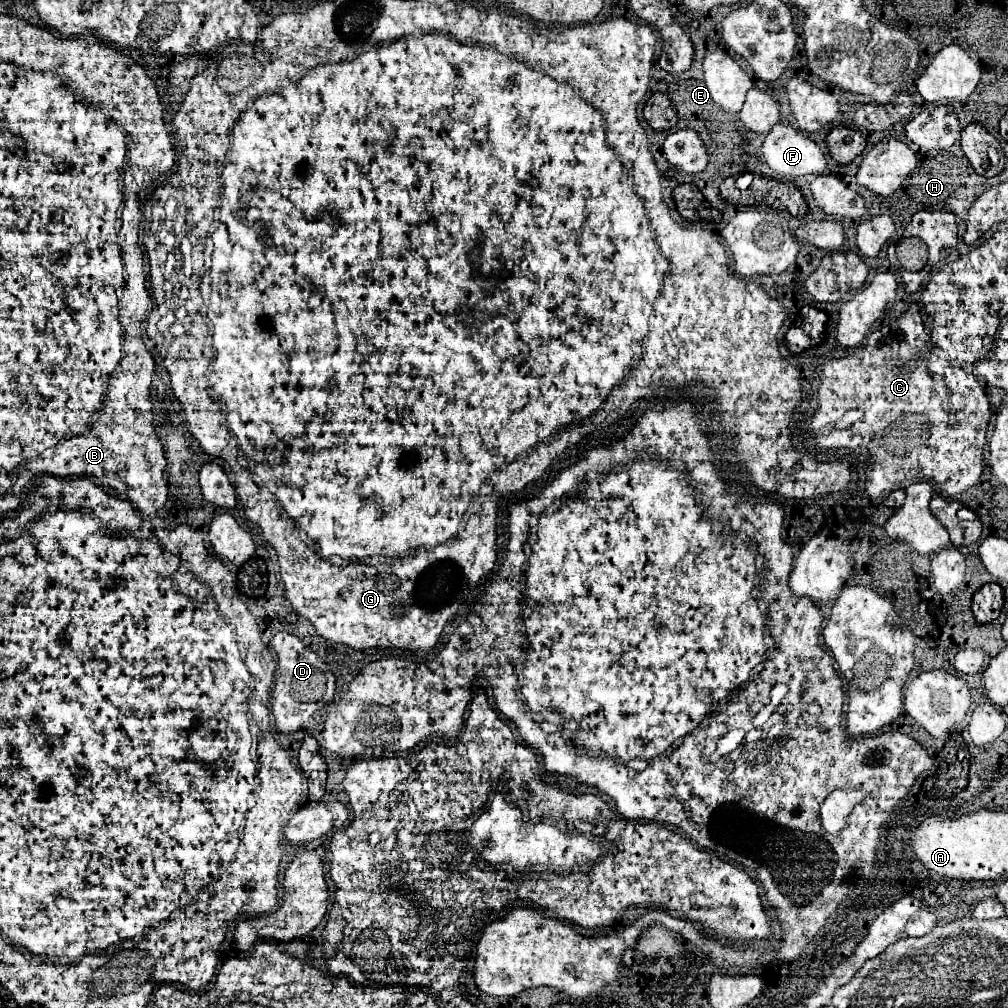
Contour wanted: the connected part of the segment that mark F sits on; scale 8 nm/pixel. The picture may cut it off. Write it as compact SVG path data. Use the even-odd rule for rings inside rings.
M774 129L762 145L768 167L784 179L824 173L828 161L822 147L798 129Z

